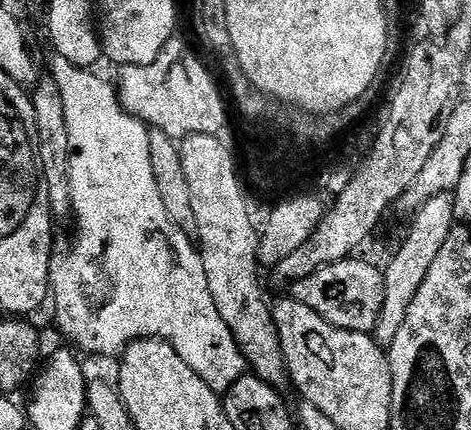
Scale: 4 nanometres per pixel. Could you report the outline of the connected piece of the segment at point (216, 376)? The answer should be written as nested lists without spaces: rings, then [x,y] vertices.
[[[56,57],[55,75],[53,81],[61,92],[61,104],[65,108],[65,124],[69,128],[69,148],[71,149],[71,163],[69,164],[69,176],[71,177],[71,209],[73,211],[73,223],[75,222],[75,247],[71,250],[68,258],[58,259],[57,265],[51,271],[51,290],[53,302],[55,298],[55,322],[63,329],[67,338],[75,338],[75,342],[83,350],[91,354],[104,354],[111,358],[122,355],[123,351],[133,342],[140,338],[162,338],[163,341],[175,349],[177,356],[209,384],[209,388],[216,392],[226,392],[238,378],[248,373],[249,367],[233,332],[221,320],[221,312],[217,312],[217,304],[213,304],[213,296],[209,292],[209,280],[203,271],[203,255],[199,253],[196,243],[171,219],[168,203],[161,200],[161,193],[154,180],[152,161],[149,152],[149,140],[151,130],[146,122],[140,118],[134,118],[129,111],[125,110],[119,102],[116,87],[111,86],[103,78],[98,78],[90,69],[75,66],[69,60]]]

